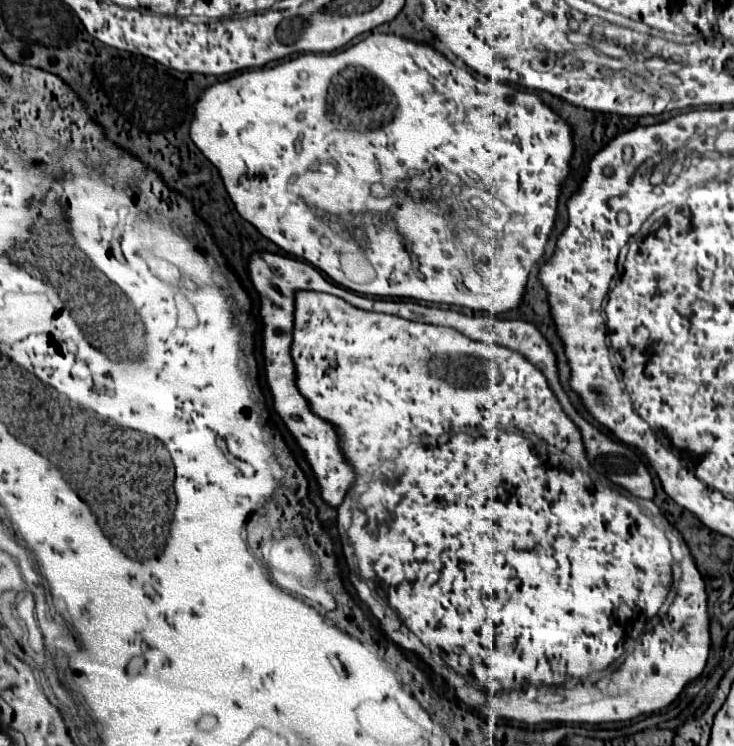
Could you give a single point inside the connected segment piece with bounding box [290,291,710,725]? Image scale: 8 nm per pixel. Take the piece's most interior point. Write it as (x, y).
(500, 552)

